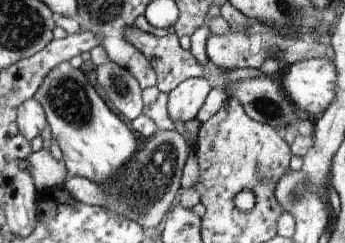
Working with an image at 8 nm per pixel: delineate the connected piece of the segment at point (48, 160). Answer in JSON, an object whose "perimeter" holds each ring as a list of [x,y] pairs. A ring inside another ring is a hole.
{"perimeter":[[[43,148],[28,156],[28,172],[39,191],[60,186],[66,178],[67,168],[62,159],[56,160],[49,150]]]}

